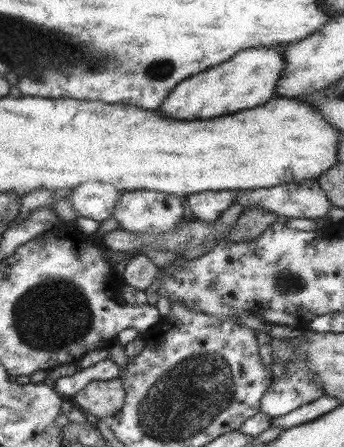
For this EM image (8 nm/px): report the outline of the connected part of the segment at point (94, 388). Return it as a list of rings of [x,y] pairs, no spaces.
[[[119,378],[91,381],[70,399],[83,413],[109,420],[118,415],[124,402],[124,388]]]

